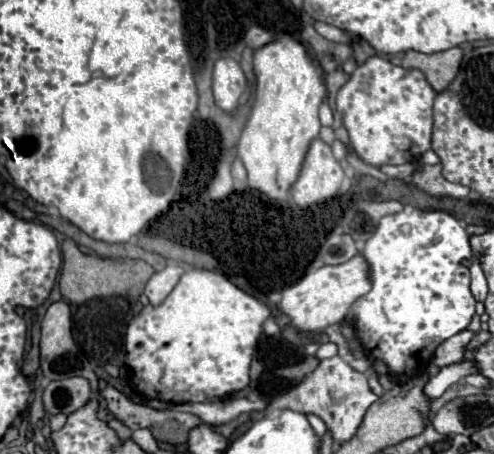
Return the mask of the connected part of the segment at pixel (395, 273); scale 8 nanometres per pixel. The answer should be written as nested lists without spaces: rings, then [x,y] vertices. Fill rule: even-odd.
[[[413,208],[397,214],[387,214],[375,234],[367,240],[361,254],[369,262],[373,288],[351,308],[357,340],[373,360],[385,362],[391,372],[417,372],[419,366],[429,364],[435,348],[447,338],[465,330],[475,314],[477,302],[469,290],[469,268],[461,266],[463,258],[473,256],[469,234],[461,222],[447,212],[425,212]]]

